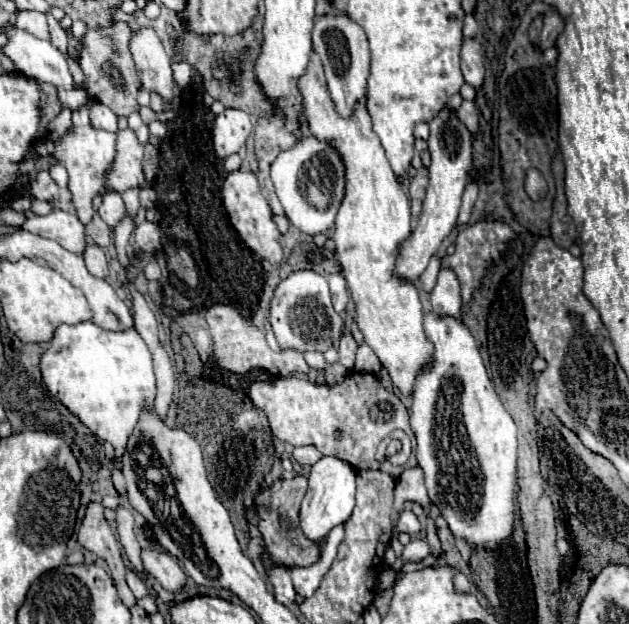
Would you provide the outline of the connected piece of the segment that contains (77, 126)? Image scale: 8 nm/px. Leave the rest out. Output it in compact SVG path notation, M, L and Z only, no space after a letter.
M88 106L74 112L72 114L72 126L70 130L58 138L58 140L40 140L36 142L36 152L40 156L56 156L68 170L70 174L70 192L72 192L72 204L76 208L76 214L80 218L80 222L86 226L92 216L94 216L94 208L92 208L92 198L104 188L106 182L106 174L110 172L110 166L114 162L114 154L116 154L116 132L106 132L106 130L96 130L90 126L88 120Z

